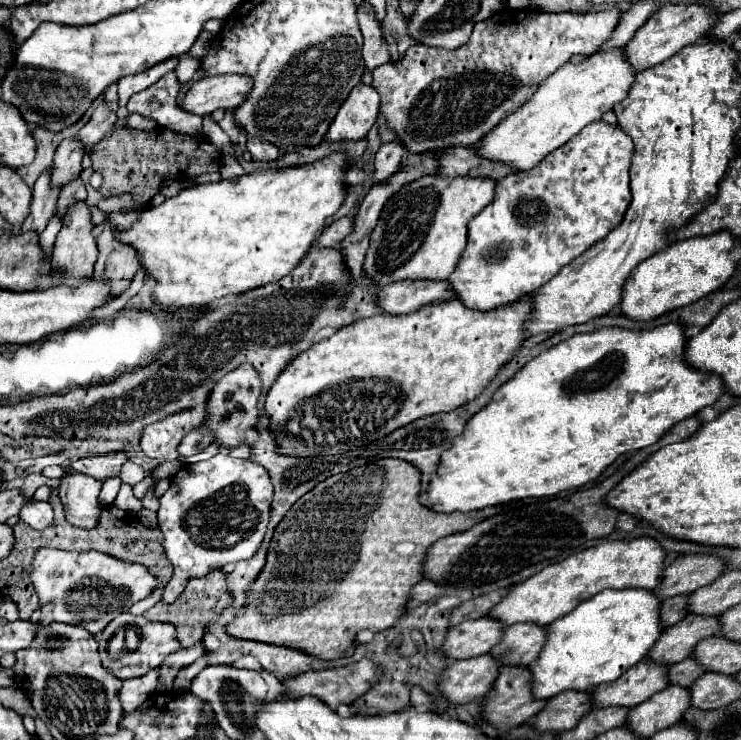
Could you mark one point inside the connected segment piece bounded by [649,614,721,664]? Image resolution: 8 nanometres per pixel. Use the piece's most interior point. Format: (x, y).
(678, 642)

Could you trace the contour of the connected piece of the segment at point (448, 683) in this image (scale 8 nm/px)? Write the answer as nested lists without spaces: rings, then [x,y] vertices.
[[[481,654],[467,660],[457,660],[451,664],[443,678],[439,680],[441,692],[455,704],[465,704],[485,696],[503,666],[499,660],[493,660],[491,654]]]

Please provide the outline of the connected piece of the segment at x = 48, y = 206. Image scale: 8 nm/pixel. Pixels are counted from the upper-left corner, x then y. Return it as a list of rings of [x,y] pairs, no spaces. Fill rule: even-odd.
[[[47,168],[33,186],[31,212],[29,212],[27,220],[23,222],[23,230],[35,230],[41,234],[43,228],[47,226],[47,220],[51,216],[55,216],[57,198],[59,198],[61,188],[55,188],[51,184],[51,174],[53,174],[53,168]]]

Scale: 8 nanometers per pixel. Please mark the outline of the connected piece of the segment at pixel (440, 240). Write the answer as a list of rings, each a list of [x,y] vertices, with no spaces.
[[[423,176],[399,190],[383,208],[365,258],[365,274],[377,286],[397,280],[449,278],[467,246],[467,224],[495,196],[493,178]]]

